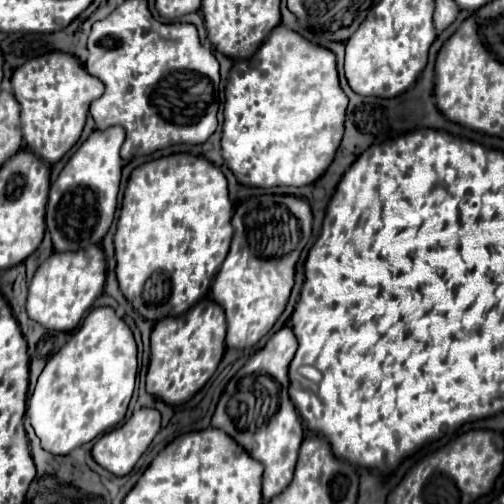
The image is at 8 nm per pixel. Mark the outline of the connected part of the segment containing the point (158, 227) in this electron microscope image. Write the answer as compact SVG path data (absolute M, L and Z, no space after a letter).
M186 152L150 160L130 174L118 228L114 234L116 246L116 276L122 294L148 320L164 316L180 316L192 308L210 288L220 264L224 262L232 240L232 202L228 198L228 182L224 174L202 156L186 156Z

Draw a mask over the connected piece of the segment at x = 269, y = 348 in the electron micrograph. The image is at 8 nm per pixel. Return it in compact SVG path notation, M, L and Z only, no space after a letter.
M290 326L280 328L272 334L264 348L260 348L248 362L234 374L226 384L220 402L216 404L212 426L224 430L242 448L250 452L258 462L264 464L262 476L262 498L268 502L272 496L280 494L292 480L298 448L304 436L302 422L288 398L288 366L298 348L296 336Z

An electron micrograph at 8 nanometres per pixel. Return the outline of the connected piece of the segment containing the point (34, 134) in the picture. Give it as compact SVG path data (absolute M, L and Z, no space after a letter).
M48 52L14 70L12 90L22 106L22 134L28 150L54 164L78 142L88 106L102 96L104 84L96 76L90 76L72 54Z

